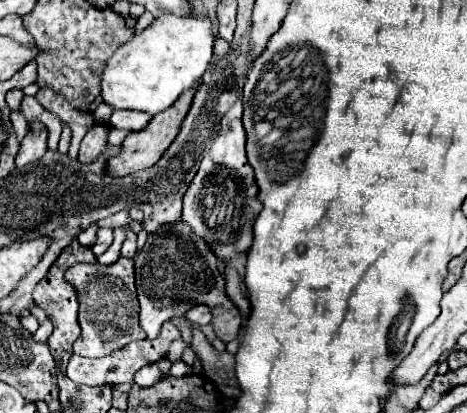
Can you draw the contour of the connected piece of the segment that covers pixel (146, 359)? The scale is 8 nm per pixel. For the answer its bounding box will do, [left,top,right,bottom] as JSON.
[67,321,179,385]

